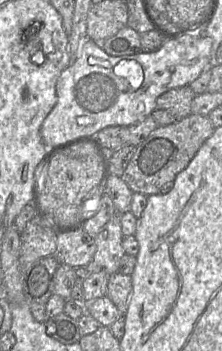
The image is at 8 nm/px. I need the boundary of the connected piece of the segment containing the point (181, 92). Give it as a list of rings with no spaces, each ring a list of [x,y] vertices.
[[[189,85],[170,89],[157,98],[151,117],[158,125],[168,125],[177,122],[192,113],[192,101],[196,95]]]

